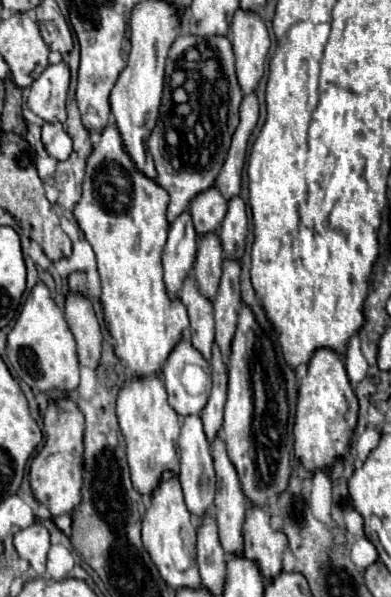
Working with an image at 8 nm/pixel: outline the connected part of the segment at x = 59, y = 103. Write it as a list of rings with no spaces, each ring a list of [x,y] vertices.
[[[66,63],[48,65],[46,71],[30,85],[26,105],[32,113],[48,123],[66,121],[66,95],[70,83],[70,69]]]

